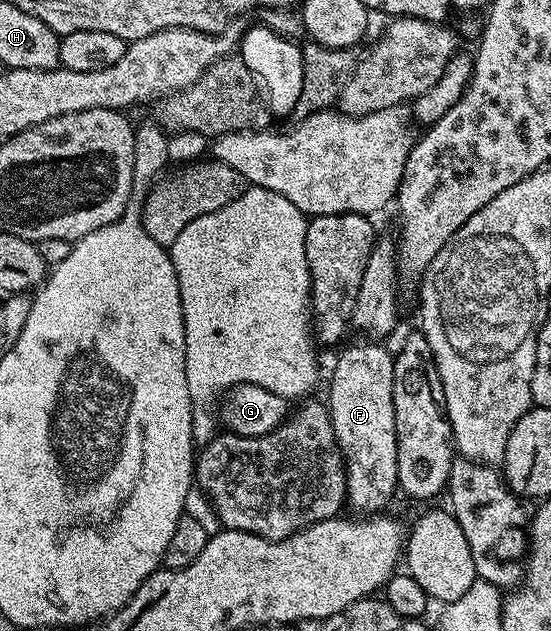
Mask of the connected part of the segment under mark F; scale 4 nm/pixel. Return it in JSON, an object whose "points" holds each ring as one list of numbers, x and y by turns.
{"points":[[362,339,359,345,350,345,338,357,338,362,334,365,334,374,330,377,330,401,328,408,332,419,332,431,338,440,338,450,346,462,346,500,349,508,354,508,358,515,378,515,390,501,393,493,399,492,398,488,398,464,396,463,396,411,392,407,392,379,394,378,394,353,386,350,385,344,379,343,374,339]]}

